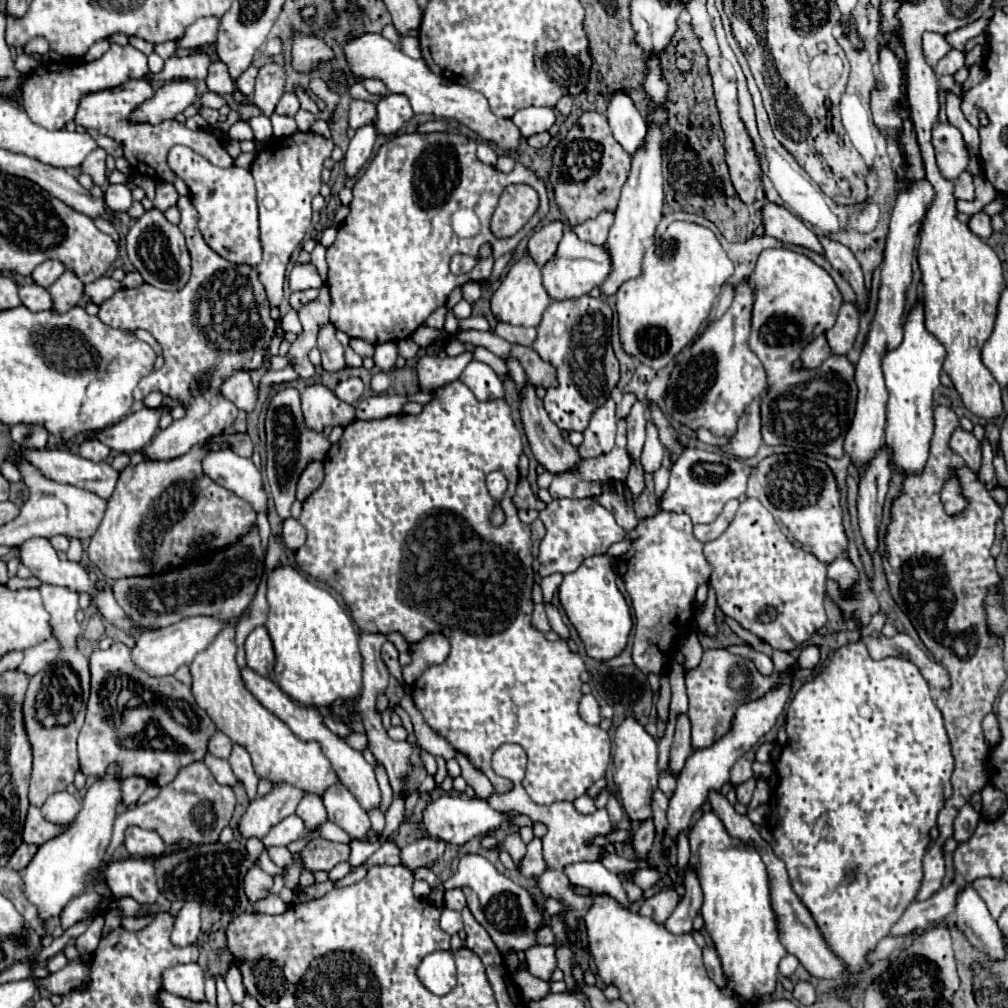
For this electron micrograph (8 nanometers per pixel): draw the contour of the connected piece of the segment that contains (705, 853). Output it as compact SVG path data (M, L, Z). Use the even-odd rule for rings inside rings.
M714 811L702 817L690 829L690 863L700 875L704 893L704 927L712 933L714 947L728 975L728 991L736 991L742 1001L762 999L774 993L778 981L778 963L786 957L780 943L778 919L770 903L770 875L756 849L732 837Z

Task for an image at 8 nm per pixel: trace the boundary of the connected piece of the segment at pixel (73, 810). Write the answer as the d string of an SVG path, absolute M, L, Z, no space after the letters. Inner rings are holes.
M58 791L52 793L44 805L42 805L42 815L44 819L52 821L52 823L62 823L68 825L74 821L74 817L78 815L82 803L80 799L76 799L74 795L70 795L68 791Z

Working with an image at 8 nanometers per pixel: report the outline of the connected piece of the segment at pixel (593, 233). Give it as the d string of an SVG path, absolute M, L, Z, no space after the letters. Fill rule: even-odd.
M604 211L596 219L590 219L590 221L582 223L582 225L576 225L574 233L578 235L580 241L604 245L606 239L608 239L608 229L612 227L612 221L614 221L614 215Z

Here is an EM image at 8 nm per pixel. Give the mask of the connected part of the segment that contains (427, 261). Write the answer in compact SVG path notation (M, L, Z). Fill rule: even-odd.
M416 131L412 135L392 137L388 143L380 147L380 151L372 159L364 175L354 185L352 193L354 193L354 199L350 203L350 215L346 217L346 221L342 221L342 225L338 227L336 241L326 251L326 263L328 263L326 285L332 297L330 323L338 331L344 331L346 335L354 339L362 339L372 345L410 337L426 321L430 313L434 313L438 307L446 303L448 295L456 287L468 281L486 281L492 275L492 265L496 257L514 251L518 243L544 219L550 207L548 189L534 171L530 171L522 163L516 163L516 167L510 173L502 173L496 167L482 163L476 157L476 143L458 133L422 133L420 135ZM510 183L526 183L534 187L540 195L540 209L530 219L530 223L522 231L518 231L514 237L496 239L490 233L490 217L496 209L500 193ZM462 207L474 209L482 223L482 231L476 237L462 239L450 227L452 213ZM484 243L492 245L492 255L486 259L478 259L476 267L470 273L454 277L448 269L450 257L454 253L478 255Z

